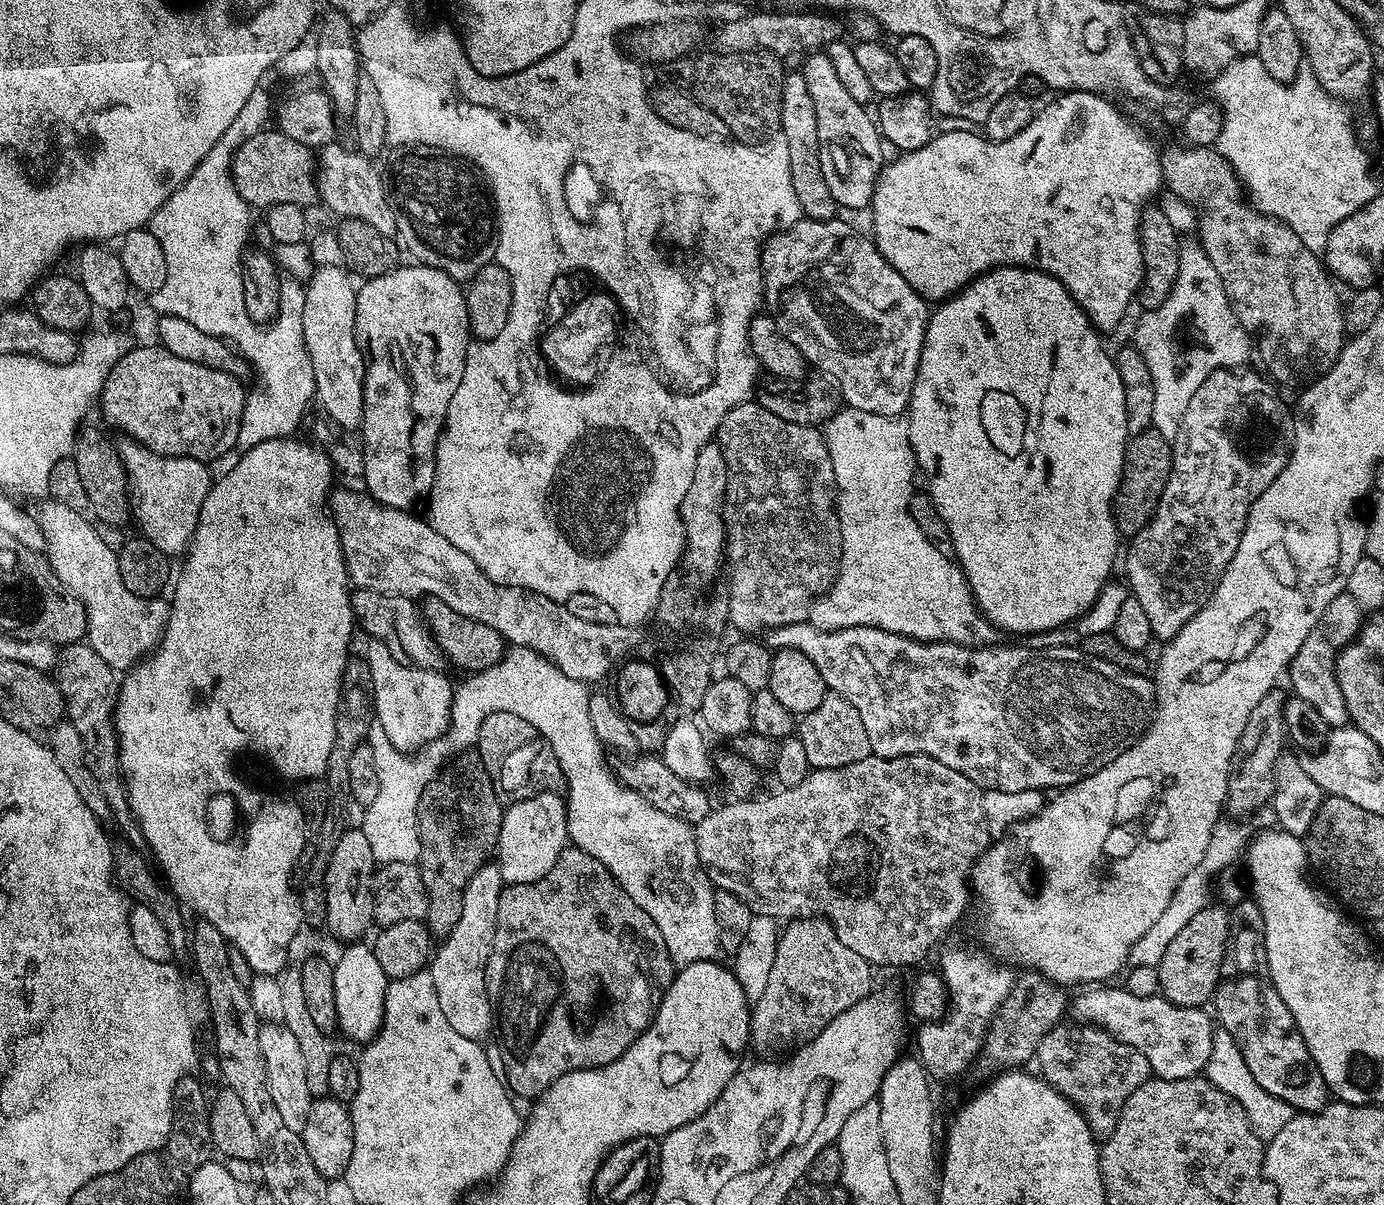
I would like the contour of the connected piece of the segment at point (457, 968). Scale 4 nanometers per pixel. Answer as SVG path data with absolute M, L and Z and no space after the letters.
M487 862L476 871L464 891L459 918L447 936L439 941L430 957L430 971L434 994L438 994L438 1006L442 1006L446 1022L450 1022L450 1026L454 1026L462 1038L483 1041L484 1035L494 1028L486 970L498 922L498 898L504 887L506 885L500 867L495 862Z

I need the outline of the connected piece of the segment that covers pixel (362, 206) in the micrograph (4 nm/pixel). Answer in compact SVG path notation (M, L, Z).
M333 142L319 149L318 163L314 168L319 203L321 205L324 203L336 215L336 218L370 222L374 230L395 237L397 235L396 213L388 202L386 180L381 169L379 172L372 165L375 163L363 152L349 148L343 148L340 142Z

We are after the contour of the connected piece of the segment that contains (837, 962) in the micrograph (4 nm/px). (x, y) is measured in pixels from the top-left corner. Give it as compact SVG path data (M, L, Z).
M813 914L789 920L783 928L784 933L781 936L779 933L774 944L768 985L764 987L764 993L755 997L750 1008L750 1048L751 1051L756 1051L760 1058L784 1054L801 1048L803 1044L809 1044L831 1020L842 1014L842 1010L850 1010L850 1006L854 1006L873 991L873 965L869 964L866 958L862 958L862 954L850 950L850 946L842 946L838 934L827 919Z

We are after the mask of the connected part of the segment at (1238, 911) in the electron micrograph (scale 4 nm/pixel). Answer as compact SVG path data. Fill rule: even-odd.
M1247 898L1230 908L1228 931L1230 933L1228 953L1224 956L1224 965L1220 971L1224 981L1214 1000L1214 1005L1216 1004L1214 1016L1219 1027L1230 1034L1230 1038L1238 1046L1250 1074L1254 1074L1254 1080L1258 1082L1258 1086L1262 1086L1262 1090L1266 1090L1266 1094L1270 1094L1276 1100L1286 1102L1297 1113L1321 1112L1330 1103L1330 1093L1322 1078L1322 1070L1318 1070L1318 1066L1314 1066L1314 1058L1310 1058L1310 1050L1306 1050L1306 1042L1302 1038L1286 1002L1280 1000L1280 996L1276 993L1276 987L1272 984L1270 966L1266 958L1262 910L1256 905L1255 900Z

